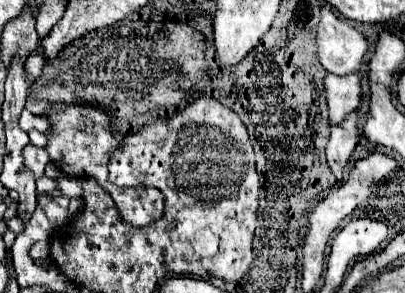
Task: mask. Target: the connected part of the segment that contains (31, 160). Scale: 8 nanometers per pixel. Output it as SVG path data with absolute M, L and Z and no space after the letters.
M28 145L28 147L24 149L24 163L26 163L26 167L28 167L36 177L42 177L42 175L44 175L44 167L50 163L50 157L48 157L46 151L42 151L40 147Z

